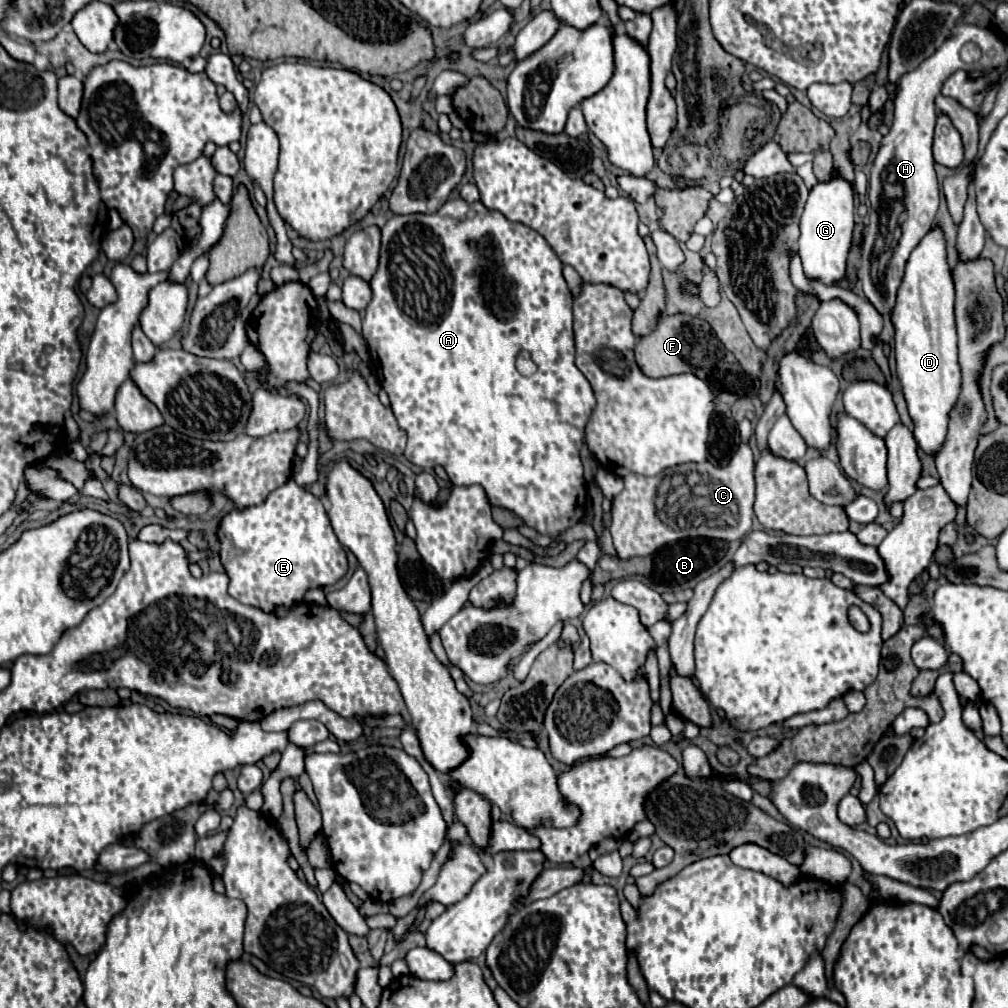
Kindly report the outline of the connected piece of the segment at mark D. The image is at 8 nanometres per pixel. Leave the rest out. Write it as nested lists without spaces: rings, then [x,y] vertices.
[[[931,229],[911,253],[897,305],[891,315],[895,325],[895,373],[913,421],[913,437],[919,451],[935,457],[947,437],[951,411],[961,395],[961,367],[957,361],[955,331],[955,289],[945,255],[945,239],[939,229]]]

